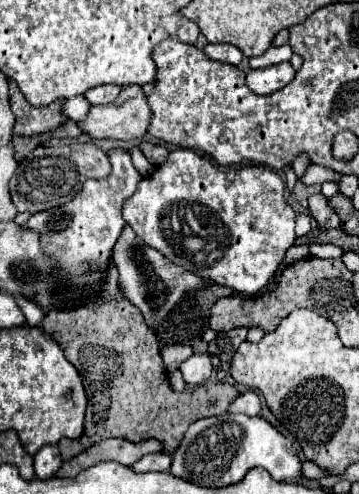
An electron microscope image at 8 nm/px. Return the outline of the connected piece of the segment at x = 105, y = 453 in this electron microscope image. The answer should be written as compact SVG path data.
M118 438L102 440L102 442L94 444L92 448L84 450L82 454L78 454L76 458L64 462L60 466L60 470L56 472L56 476L58 478L72 478L72 476L80 474L82 470L86 470L98 462L104 462L104 460L114 460L122 466L132 466L142 456L146 456L150 452L158 452L160 448L162 448L160 442L154 442L154 440L146 440L140 444L134 444L128 440L118 440Z

